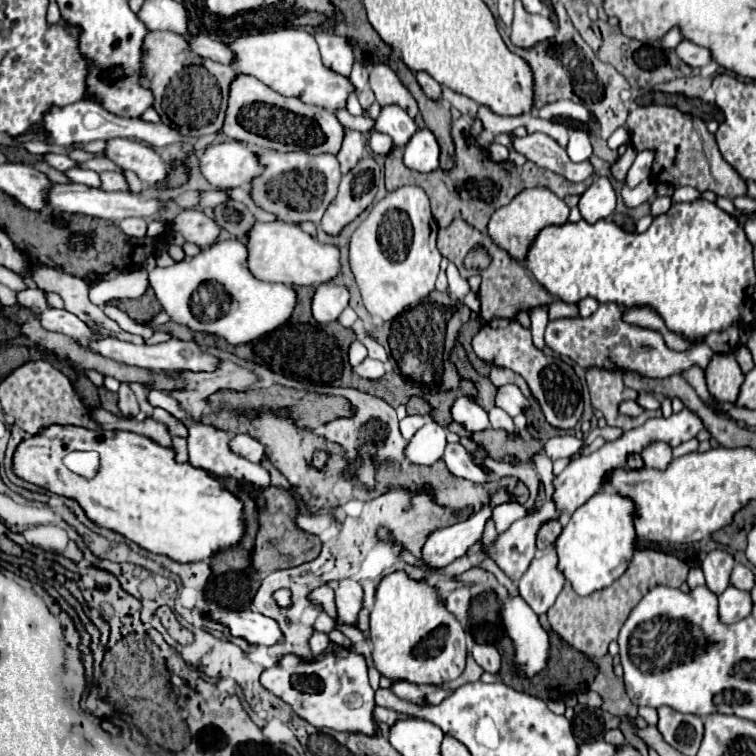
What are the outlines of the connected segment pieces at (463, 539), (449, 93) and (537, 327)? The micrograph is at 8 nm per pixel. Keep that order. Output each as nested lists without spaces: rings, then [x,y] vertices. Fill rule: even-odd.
[[[498,490],[496,496],[492,496],[490,504],[480,512],[472,514],[468,520],[456,522],[448,528],[434,530],[422,546],[422,562],[430,568],[444,568],[456,558],[464,556],[464,552],[468,550],[468,544],[474,544],[476,540],[482,538],[484,522],[492,516],[492,508],[508,500],[514,500],[514,498],[510,498],[506,490]]]
[[[442,88],[442,100],[450,102],[454,108],[458,108],[466,118],[474,118],[476,116],[478,104],[472,98],[464,96],[464,94],[458,94],[458,92],[450,90],[450,88]]]
[[[542,306],[542,308],[536,308],[530,312],[530,320],[532,320],[532,338],[534,338],[534,344],[536,348],[544,348],[544,328],[548,324],[548,308]]]

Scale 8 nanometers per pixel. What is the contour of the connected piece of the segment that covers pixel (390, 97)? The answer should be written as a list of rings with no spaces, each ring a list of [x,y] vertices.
[[[376,64],[374,66],[374,70],[370,74],[370,88],[376,94],[376,102],[378,104],[382,104],[382,106],[386,106],[386,104],[398,104],[412,118],[418,114],[416,100],[404,88],[404,84],[396,76],[396,72],[392,68],[388,68],[386,64]]]

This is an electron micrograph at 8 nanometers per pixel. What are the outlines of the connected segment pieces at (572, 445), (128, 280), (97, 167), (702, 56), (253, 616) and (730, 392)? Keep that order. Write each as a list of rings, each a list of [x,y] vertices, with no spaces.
[[[556,436],[544,442],[544,454],[550,460],[558,460],[558,458],[566,458],[578,452],[578,448],[582,446],[582,440],[574,438],[574,436]]]
[[[142,268],[122,272],[116,280],[100,280],[94,282],[90,288],[90,300],[96,306],[102,306],[110,300],[124,300],[124,298],[140,298],[148,288],[146,272]]]
[[[92,158],[92,160],[86,160],[86,162],[78,162],[76,168],[82,168],[82,170],[94,170],[94,172],[104,172],[104,170],[112,170],[112,172],[122,172],[116,164],[112,164],[112,160],[108,158]]]
[[[682,40],[678,46],[676,46],[676,54],[680,56],[680,60],[684,60],[688,66],[692,68],[702,68],[706,64],[712,62],[712,56],[706,48],[700,48],[688,40]]]
[[[208,610],[206,618],[226,626],[232,636],[240,636],[250,644],[272,646],[282,640],[282,632],[278,630],[278,624],[272,618],[260,616],[258,612],[252,610],[242,610],[242,612]]]
[[[714,354],[704,370],[708,392],[718,402],[734,402],[740,384],[744,382],[744,374],[732,354]]]

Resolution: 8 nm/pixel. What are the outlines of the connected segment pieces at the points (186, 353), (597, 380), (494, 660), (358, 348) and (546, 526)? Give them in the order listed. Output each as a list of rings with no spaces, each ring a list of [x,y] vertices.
[[[100,338],[100,340],[88,340],[88,342],[82,342],[78,340],[80,346],[86,346],[90,348],[92,352],[96,354],[102,354],[106,358],[112,358],[116,362],[124,362],[124,364],[130,364],[130,366],[140,366],[140,368],[146,368],[146,370],[170,370],[170,372],[180,372],[180,368],[188,368],[188,370],[194,370],[194,372],[200,372],[200,370],[206,370],[210,372],[212,368],[216,368],[218,360],[206,352],[202,352],[198,348],[196,342],[182,342],[182,340],[168,340],[164,344],[156,344],[156,346],[136,346],[136,344],[130,344],[130,342],[122,342],[118,338]]]
[[[588,368],[586,370],[586,382],[590,388],[592,406],[602,410],[606,416],[606,422],[610,426],[618,426],[624,432],[640,426],[630,424],[630,418],[618,412],[618,404],[626,400],[626,386],[622,382],[620,370],[604,370],[604,368]]]
[[[474,644],[472,656],[486,672],[498,674],[498,670],[500,670],[500,654],[498,654],[498,650],[494,646],[490,646],[490,644]]]
[[[354,342],[352,346],[350,346],[350,352],[348,352],[348,356],[350,356],[350,364],[356,368],[364,358],[366,358],[366,348],[364,348],[364,344],[362,342]]]
[[[548,520],[548,522],[544,522],[540,526],[540,530],[538,530],[538,548],[544,550],[546,546],[554,544],[554,540],[556,540],[556,536],[560,536],[560,532],[562,532],[560,520]]]

